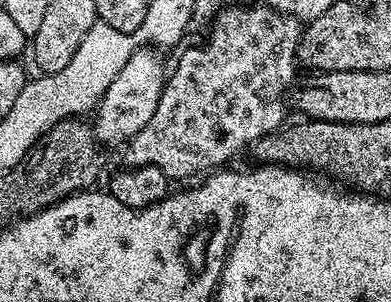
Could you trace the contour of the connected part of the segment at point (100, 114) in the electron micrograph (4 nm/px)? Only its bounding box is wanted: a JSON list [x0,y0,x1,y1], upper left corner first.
[95,53,167,147]

